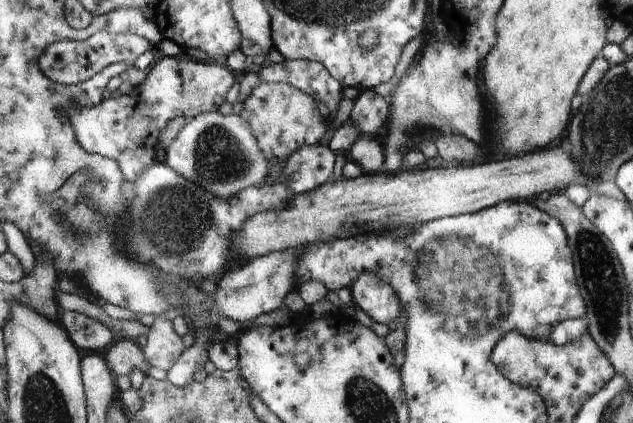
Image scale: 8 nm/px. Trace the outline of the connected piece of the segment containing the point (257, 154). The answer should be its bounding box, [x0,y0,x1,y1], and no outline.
[165,111,271,199]

